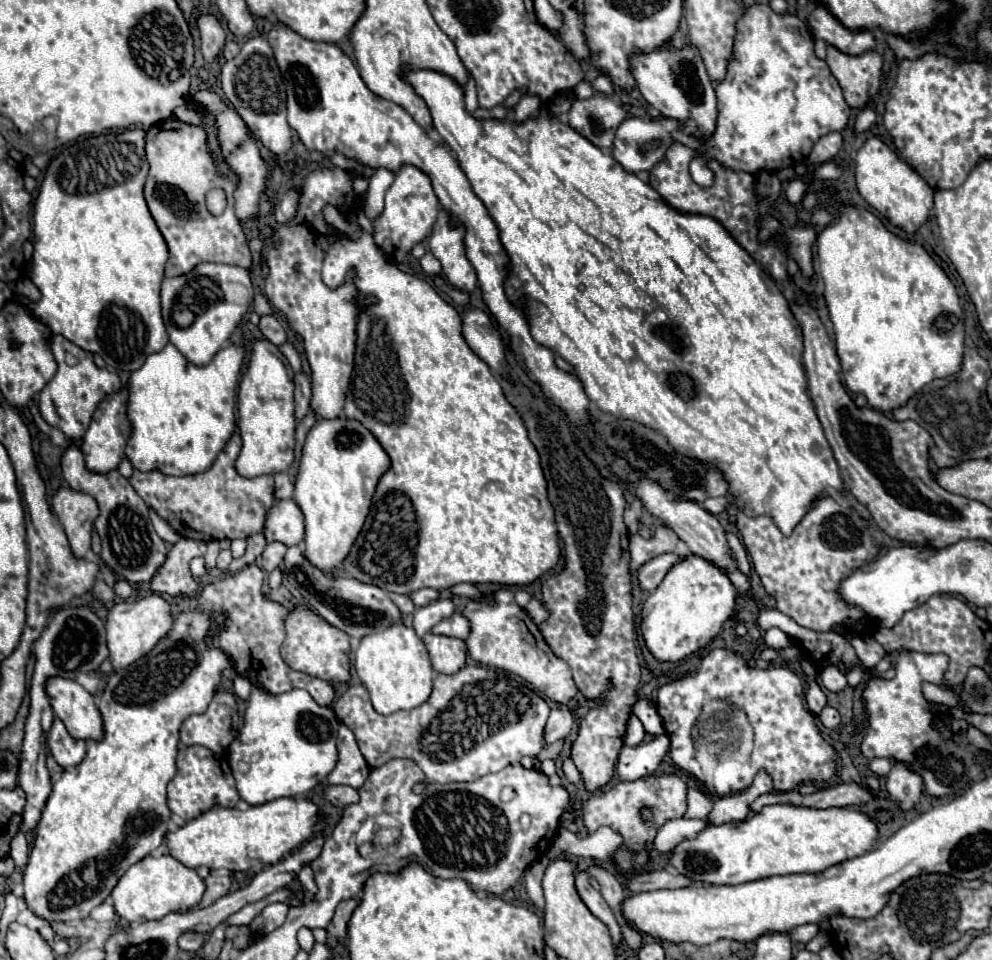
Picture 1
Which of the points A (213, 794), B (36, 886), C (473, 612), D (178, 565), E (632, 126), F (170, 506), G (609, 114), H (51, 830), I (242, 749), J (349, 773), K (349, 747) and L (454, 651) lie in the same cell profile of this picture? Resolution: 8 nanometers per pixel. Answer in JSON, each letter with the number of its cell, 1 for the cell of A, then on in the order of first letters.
{"A":1,"B":2,"C":3,"D":4,"E":5,"F":6,"G":7,"H":2,"I":8,"J":9,"K":9,"L":10}

